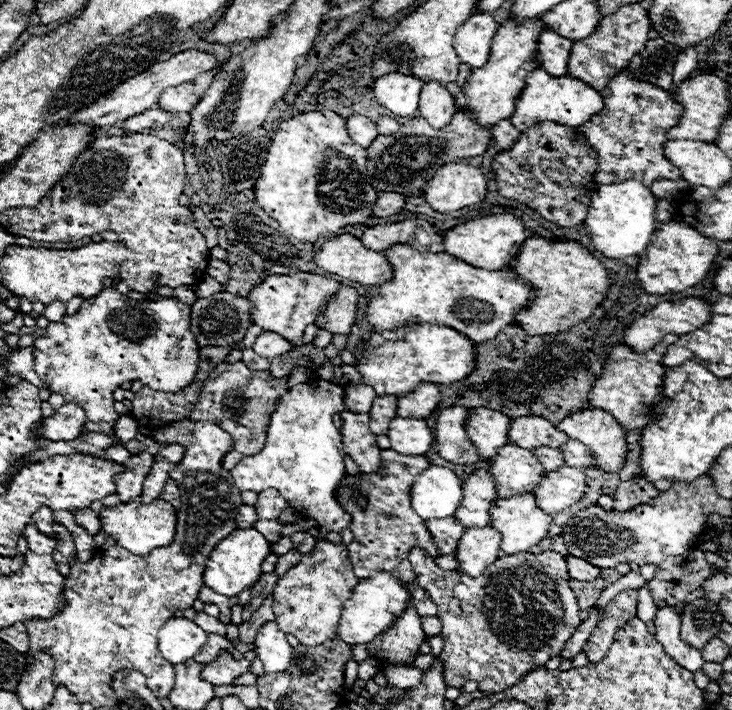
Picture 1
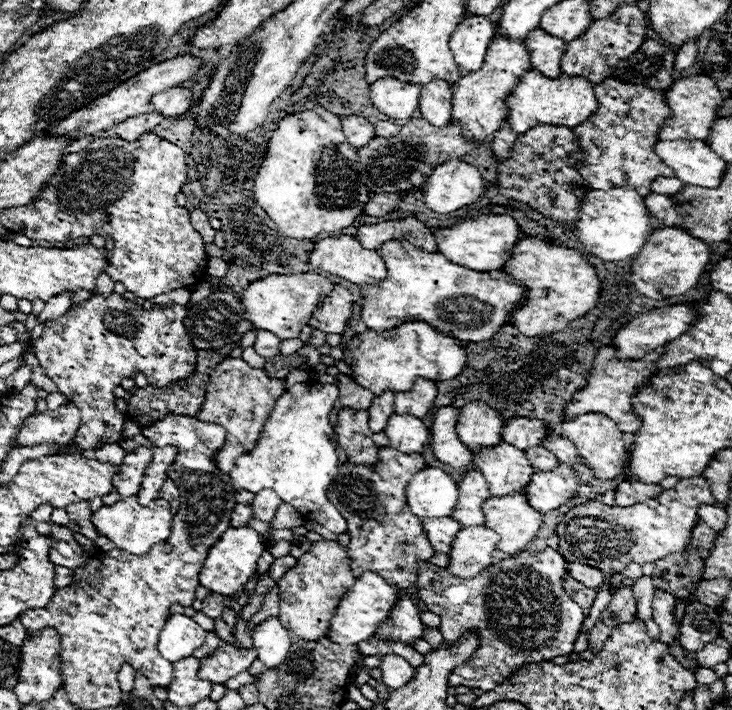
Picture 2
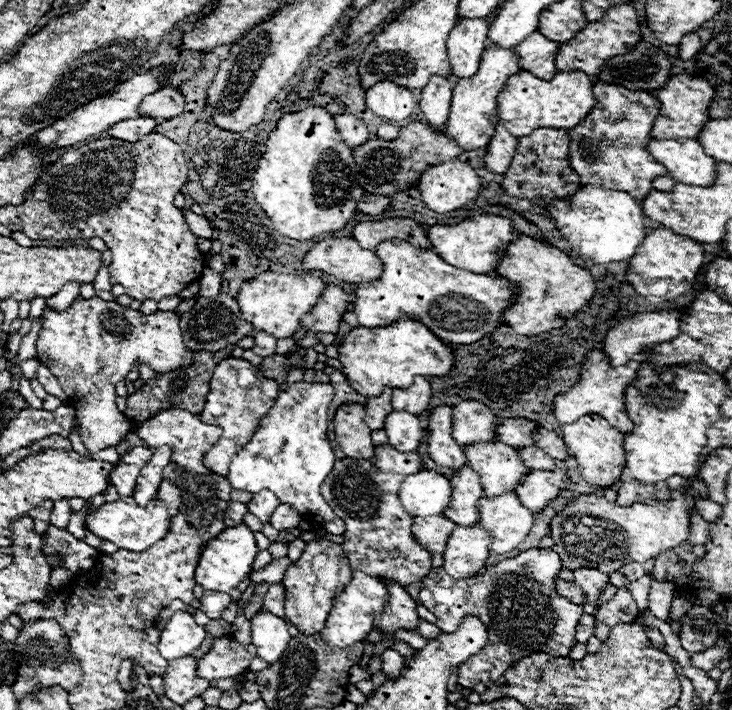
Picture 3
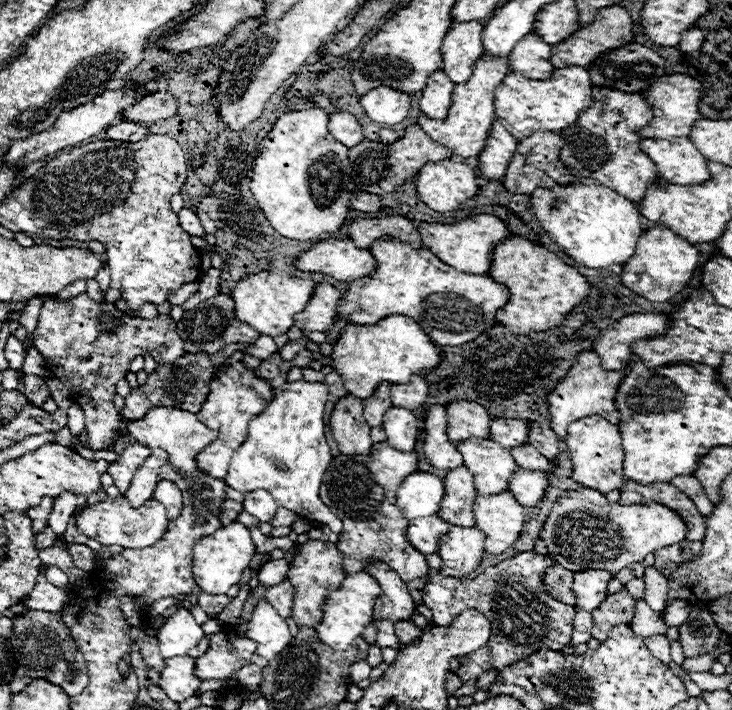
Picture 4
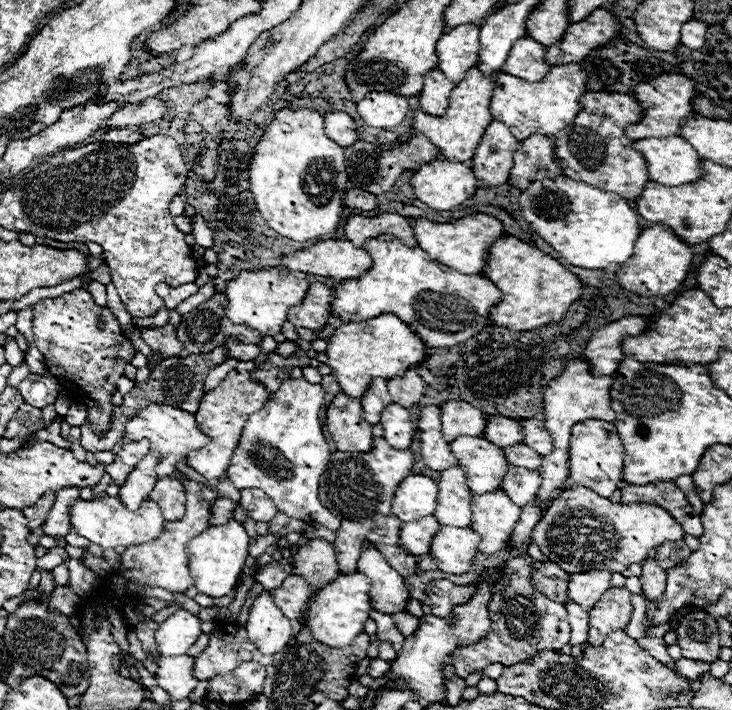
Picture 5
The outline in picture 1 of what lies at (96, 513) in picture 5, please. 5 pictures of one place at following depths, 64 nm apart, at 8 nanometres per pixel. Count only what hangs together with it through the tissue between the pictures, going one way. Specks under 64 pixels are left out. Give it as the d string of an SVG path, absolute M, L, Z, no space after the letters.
M160 498L154 500L152 504L142 504L140 500L134 500L134 504L118 504L114 508L106 508L100 514L100 522L102 530L110 534L116 540L116 544L124 546L136 556L146 556L154 548L168 546L176 534L176 510L172 504Z

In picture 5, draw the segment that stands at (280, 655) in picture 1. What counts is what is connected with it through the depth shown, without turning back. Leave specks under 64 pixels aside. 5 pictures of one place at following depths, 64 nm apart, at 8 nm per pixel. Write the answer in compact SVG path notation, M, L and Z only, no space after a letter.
M262 592L254 600L250 608L250 618L246 622L246 634L266 656L280 652L290 642L290 620L276 608L268 592Z

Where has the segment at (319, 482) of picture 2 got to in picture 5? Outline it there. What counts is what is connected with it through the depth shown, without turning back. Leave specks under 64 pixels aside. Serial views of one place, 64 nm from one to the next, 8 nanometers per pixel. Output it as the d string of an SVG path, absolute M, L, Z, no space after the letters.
M288 378L280 384L280 388L270 396L266 406L252 414L244 426L242 438L238 442L238 448L232 454L230 466L228 466L228 480L238 488L260 488L264 490L276 504L280 512L286 512L290 518L302 520L302 510L306 516L330 530L340 528L340 520L318 500L318 484L320 476L324 474L328 462L330 462L330 448L322 434L322 422L320 422L320 408L324 404L324 388L322 384L310 384L304 378Z

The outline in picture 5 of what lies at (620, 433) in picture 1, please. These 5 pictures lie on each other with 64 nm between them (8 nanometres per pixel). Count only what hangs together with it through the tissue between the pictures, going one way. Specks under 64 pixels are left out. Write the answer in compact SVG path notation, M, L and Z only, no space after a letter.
M584 420L572 426L570 436L570 480L578 486L586 486L598 492L604 498L610 498L622 482L622 462L624 462L624 448L618 436L618 430L610 422L602 420Z

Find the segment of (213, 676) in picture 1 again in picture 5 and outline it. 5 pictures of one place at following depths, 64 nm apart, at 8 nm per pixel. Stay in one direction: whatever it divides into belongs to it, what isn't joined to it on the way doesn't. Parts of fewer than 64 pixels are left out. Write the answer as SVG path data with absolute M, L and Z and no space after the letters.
M216 622L216 628L208 634L210 642L202 656L196 658L194 676L198 680L210 680L212 676L224 676L242 662L252 660L256 644L248 642L244 626L232 622Z

